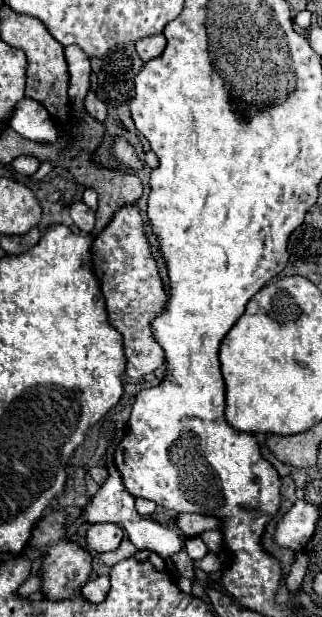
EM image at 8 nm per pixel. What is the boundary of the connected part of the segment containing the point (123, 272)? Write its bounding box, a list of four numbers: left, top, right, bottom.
[92,202,168,380]

